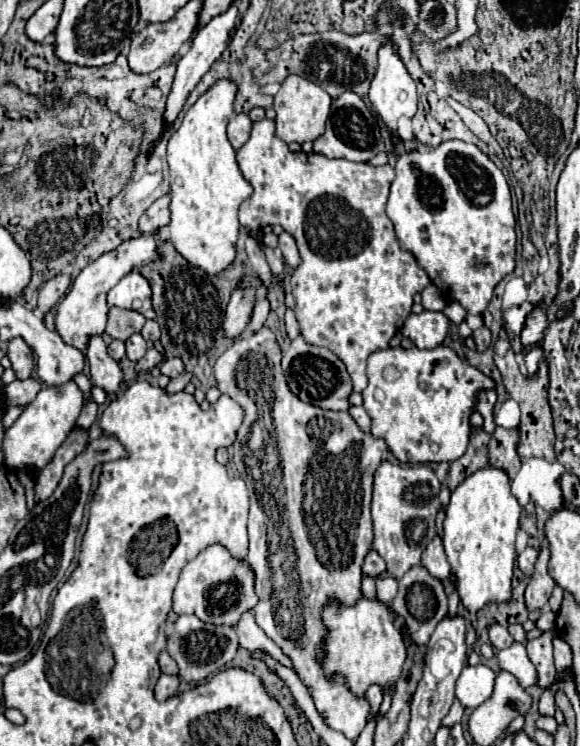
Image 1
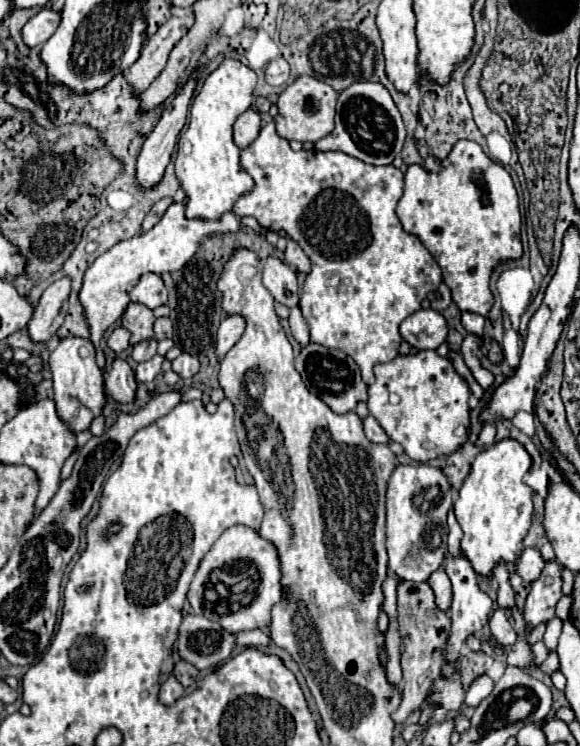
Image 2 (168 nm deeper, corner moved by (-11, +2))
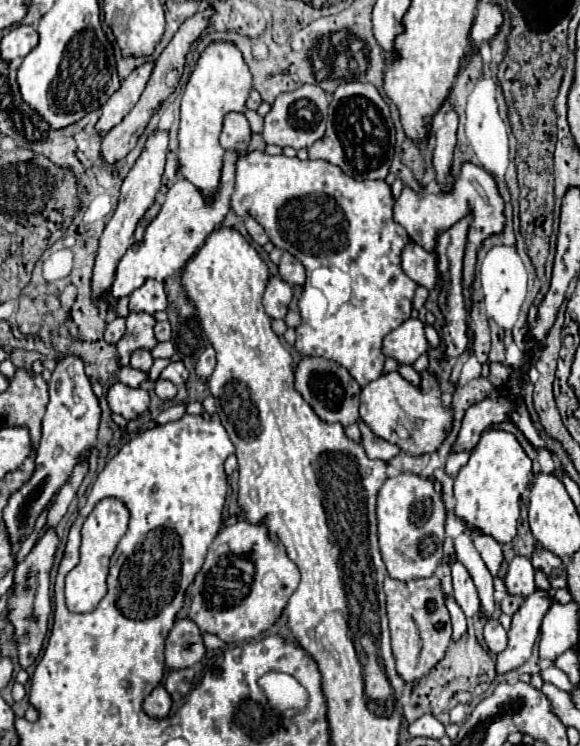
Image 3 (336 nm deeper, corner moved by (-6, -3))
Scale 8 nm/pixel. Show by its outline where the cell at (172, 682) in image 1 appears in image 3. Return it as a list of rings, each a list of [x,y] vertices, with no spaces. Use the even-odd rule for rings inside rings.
[[[158,685],[158,687],[146,697],[146,701],[144,701],[144,711],[146,711],[150,717],[158,717],[158,719],[168,717],[170,707],[172,707],[172,697],[170,697],[170,693],[168,693],[162,685]]]

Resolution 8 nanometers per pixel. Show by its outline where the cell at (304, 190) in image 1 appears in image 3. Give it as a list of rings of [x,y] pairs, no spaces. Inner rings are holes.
[[[252,151],[240,155],[236,161],[236,185],[230,203],[236,215],[252,215],[266,229],[270,241],[302,261],[310,275],[298,301],[298,309],[302,315],[302,325],[296,329],[298,337],[294,345],[298,353],[320,355],[324,359],[340,363],[348,369],[348,373],[356,379],[360,387],[366,387],[370,381],[378,379],[386,361],[386,355],[382,353],[382,337],[386,337],[392,329],[396,329],[410,317],[412,299],[418,289],[418,283],[414,283],[402,271],[400,255],[402,247],[410,243],[410,237],[406,229],[398,225],[392,217],[394,195],[390,185],[384,179],[356,181],[340,167],[334,167],[326,161],[300,161],[298,157],[290,159],[286,155]],[[326,297],[330,299],[332,307],[340,305],[340,311],[328,315]]]

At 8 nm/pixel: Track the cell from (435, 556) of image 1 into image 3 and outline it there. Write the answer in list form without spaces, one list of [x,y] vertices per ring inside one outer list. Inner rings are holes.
[[[458,561],[452,565],[452,587],[454,587],[452,597],[456,599],[456,603],[460,605],[464,615],[468,619],[474,619],[474,615],[480,613],[480,599],[478,599],[474,583],[470,579],[470,573]]]

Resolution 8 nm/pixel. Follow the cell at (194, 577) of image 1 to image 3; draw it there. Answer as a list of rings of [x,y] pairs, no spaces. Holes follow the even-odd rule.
[[[238,521],[224,527],[210,545],[206,561],[190,587],[192,603],[188,617],[202,633],[214,633],[226,643],[244,643],[278,621],[298,583],[298,567],[288,559],[284,545],[272,539],[266,527]],[[226,585],[232,585],[232,591]]]

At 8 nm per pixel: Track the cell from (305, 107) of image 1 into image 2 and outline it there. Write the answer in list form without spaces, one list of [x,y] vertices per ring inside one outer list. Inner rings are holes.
[[[299,76],[293,84],[289,84],[281,92],[277,100],[277,108],[279,108],[279,114],[275,116],[277,134],[285,140],[297,140],[297,142],[317,142],[319,138],[327,136],[333,130],[337,96],[339,94],[325,82],[311,76]]]

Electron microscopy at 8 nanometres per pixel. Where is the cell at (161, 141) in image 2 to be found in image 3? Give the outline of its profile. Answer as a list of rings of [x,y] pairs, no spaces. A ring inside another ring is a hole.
[[[156,129],[146,139],[144,151],[140,153],[140,157],[136,159],[134,167],[130,169],[130,173],[126,175],[126,179],[122,183],[122,195],[120,195],[120,201],[118,201],[116,213],[108,221],[108,225],[106,225],[102,237],[100,237],[100,249],[98,249],[98,257],[96,257],[94,277],[92,277],[92,295],[94,295],[94,299],[100,299],[104,295],[104,291],[110,287],[110,283],[114,281],[114,271],[116,271],[116,265],[118,265],[120,257],[134,243],[132,239],[134,239],[134,227],[136,227],[136,223],[150,209],[150,205],[156,199],[156,193],[160,191],[162,173],[164,173],[164,161],[166,161],[166,149],[168,149],[168,131]]]

